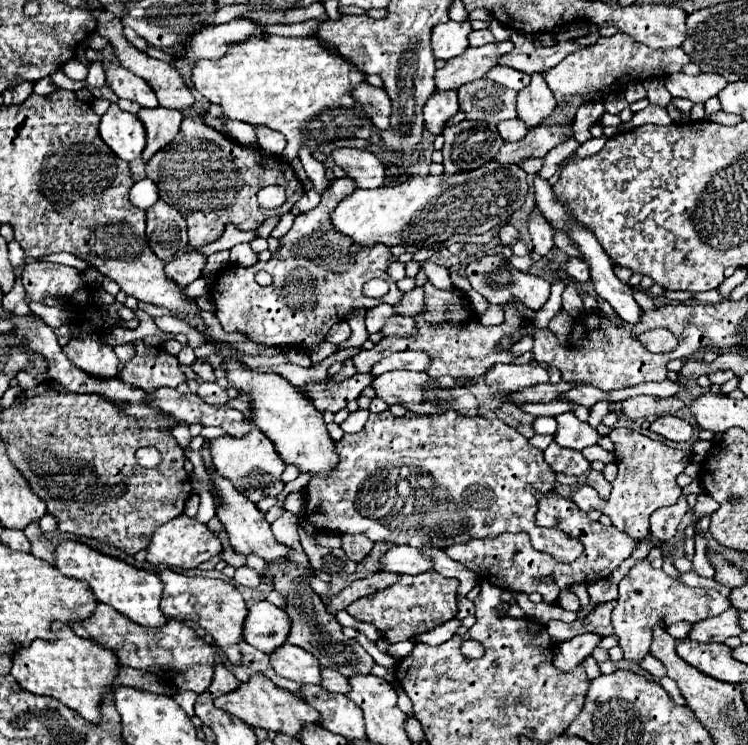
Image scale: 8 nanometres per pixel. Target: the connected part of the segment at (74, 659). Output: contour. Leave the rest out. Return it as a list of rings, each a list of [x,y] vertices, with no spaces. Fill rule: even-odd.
[[[54,621],[52,633],[56,635],[54,641],[34,639],[30,647],[16,647],[16,653],[12,655],[10,675],[26,691],[36,695],[56,697],[66,707],[78,711],[86,721],[98,723],[100,693],[106,685],[114,685],[114,677],[118,673],[116,655],[110,649],[100,647],[96,641],[78,637],[68,623]]]

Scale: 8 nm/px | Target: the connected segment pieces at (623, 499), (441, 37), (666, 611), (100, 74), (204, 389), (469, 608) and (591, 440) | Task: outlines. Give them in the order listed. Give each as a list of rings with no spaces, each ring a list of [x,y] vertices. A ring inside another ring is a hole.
[[[614,427],[608,437],[614,443],[614,455],[618,457],[618,477],[612,483],[610,499],[600,501],[598,493],[590,485],[584,483],[584,485],[580,485],[580,489],[576,489],[572,493],[572,501],[582,511],[602,507],[604,509],[602,513],[606,513],[612,519],[612,525],[616,529],[620,529],[638,541],[640,537],[646,537],[646,533],[650,531],[650,521],[648,521],[650,515],[664,505],[674,505],[678,501],[678,497],[682,495],[682,487],[676,483],[676,477],[692,461],[692,451],[672,449],[660,441],[654,441],[654,439],[650,439],[638,431],[626,429],[626,427]]]
[[[448,21],[448,23],[440,23],[432,29],[432,51],[436,59],[452,59],[460,53],[464,53],[468,49],[468,33],[472,31],[468,21],[456,23],[456,21]]]
[[[645,558],[640,560],[630,573],[620,581],[618,605],[612,611],[612,625],[624,649],[624,657],[638,663],[650,649],[650,635],[654,625],[670,627],[676,621],[702,621],[714,615],[724,613],[730,607],[730,599],[722,597],[714,589],[692,589],[680,581],[668,577],[662,569],[654,569]]]
[[[94,63],[94,65],[88,69],[86,85],[88,85],[90,89],[100,89],[100,87],[106,85],[106,81],[104,81],[104,69],[100,67],[100,63]]]
[[[200,383],[198,395],[200,395],[206,403],[212,403],[212,405],[224,405],[224,403],[228,403],[226,391],[224,391],[220,385],[216,385],[216,383]]]
[[[458,597],[458,615],[456,615],[456,619],[464,619],[464,617],[468,617],[468,615],[474,614],[474,603],[470,601],[470,599],[466,599],[466,597]]]
[[[562,413],[556,419],[558,419],[558,431],[554,435],[554,441],[558,445],[582,451],[600,441],[600,433],[588,423],[576,419],[574,413]]]

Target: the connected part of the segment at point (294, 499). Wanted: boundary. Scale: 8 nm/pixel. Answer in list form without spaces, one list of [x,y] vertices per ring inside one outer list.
[[[290,493],[288,499],[284,499],[284,509],[292,511],[294,515],[302,515],[302,511],[304,511],[304,501],[298,499],[298,493]]]

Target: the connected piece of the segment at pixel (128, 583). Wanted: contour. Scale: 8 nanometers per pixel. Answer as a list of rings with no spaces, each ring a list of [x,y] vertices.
[[[70,539],[58,541],[54,549],[54,561],[62,575],[86,581],[98,601],[114,607],[116,611],[130,617],[132,621],[146,627],[160,627],[166,623],[166,615],[160,611],[162,583],[156,573],[146,571],[146,569],[136,569],[118,557],[100,553],[98,549],[92,549],[86,543],[70,541]]]

